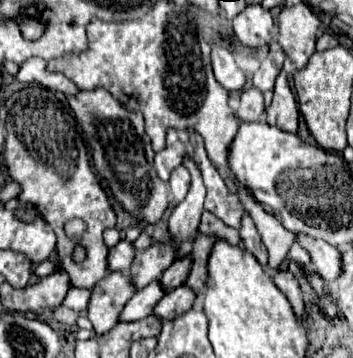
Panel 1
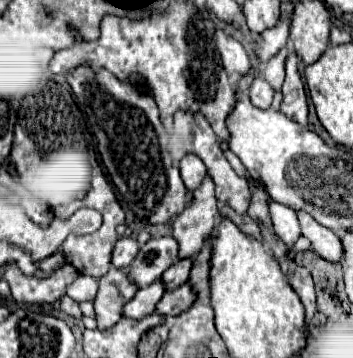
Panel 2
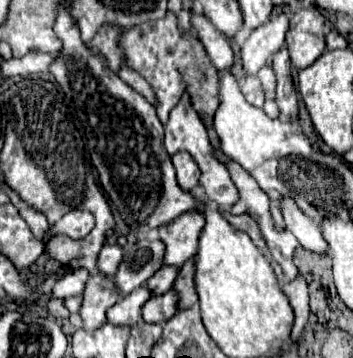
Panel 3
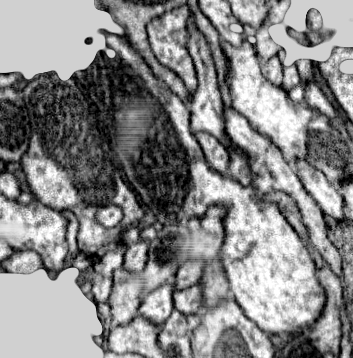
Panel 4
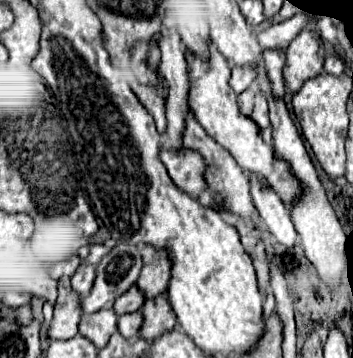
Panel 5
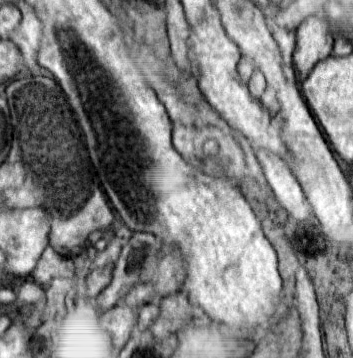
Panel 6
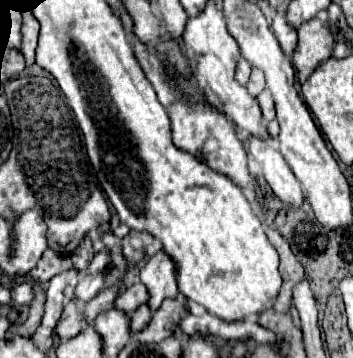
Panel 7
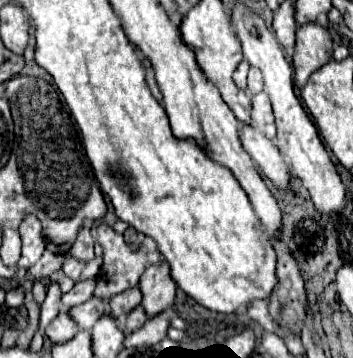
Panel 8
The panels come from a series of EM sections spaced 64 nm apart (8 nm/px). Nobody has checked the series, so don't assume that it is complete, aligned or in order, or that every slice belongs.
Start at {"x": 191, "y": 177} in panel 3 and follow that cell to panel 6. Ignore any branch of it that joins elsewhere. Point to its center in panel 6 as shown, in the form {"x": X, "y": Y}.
{"x": 212, "y": 153}

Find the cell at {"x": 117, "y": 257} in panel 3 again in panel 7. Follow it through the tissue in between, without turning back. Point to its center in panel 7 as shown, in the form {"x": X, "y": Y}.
{"x": 91, "y": 285}

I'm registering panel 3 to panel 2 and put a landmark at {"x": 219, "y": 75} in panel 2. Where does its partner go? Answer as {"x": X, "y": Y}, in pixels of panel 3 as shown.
{"x": 213, "y": 77}

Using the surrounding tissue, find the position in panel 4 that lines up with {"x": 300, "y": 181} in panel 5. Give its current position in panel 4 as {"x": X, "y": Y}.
{"x": 334, "y": 142}

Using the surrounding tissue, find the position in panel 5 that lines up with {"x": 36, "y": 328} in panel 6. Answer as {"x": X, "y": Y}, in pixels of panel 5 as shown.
{"x": 13, "y": 332}

